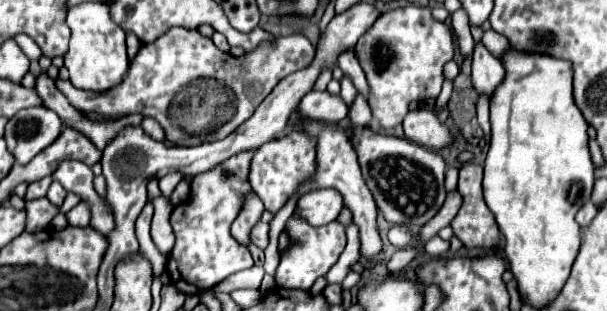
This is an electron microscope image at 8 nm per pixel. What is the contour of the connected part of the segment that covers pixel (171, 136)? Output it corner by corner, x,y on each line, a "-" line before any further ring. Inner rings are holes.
170,30
164,34
164,38
158,38
156,42
148,46
140,46
136,58
130,62
128,78
112,90
106,90
104,94
88,94
86,90
76,90
72,82
68,80
56,80
56,88
68,98
68,102
78,108
84,114
96,112
108,118
122,118
128,114
140,114
154,118
164,130
166,140
170,140
176,146
200,146
204,142
214,142
226,138
230,132
234,132
246,118
250,118
256,110
256,106
272,92
272,88
286,78
292,72
304,70
312,64
316,56
316,46
302,34
292,36
280,36
274,42
262,42
256,50
246,52
244,56
232,56
228,52
222,52
214,46
210,38
200,36
198,30
-
198,78
216,78
224,86
228,86
234,94
236,108
208,108
208,116
212,118
200,118
198,122
198,136
194,134
196,128
180,128
178,124
172,124
170,120
170,104
176,92
180,92
184,86

